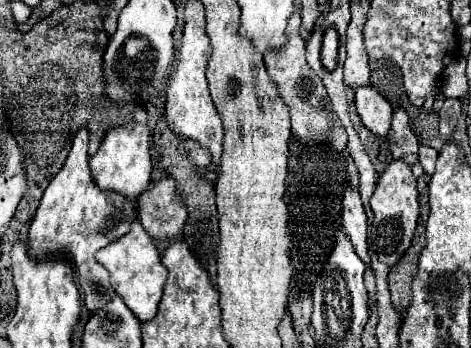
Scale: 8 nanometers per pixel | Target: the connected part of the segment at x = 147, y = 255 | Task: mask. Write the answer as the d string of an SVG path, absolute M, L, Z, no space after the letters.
M134 221L130 231L120 241L114 241L108 247L96 251L94 257L98 263L102 263L108 269L112 287L124 299L128 309L142 323L152 319L158 311L158 303L162 297L162 287L166 283L168 271L160 261L160 251L156 247L156 241L146 233L146 229L138 221Z

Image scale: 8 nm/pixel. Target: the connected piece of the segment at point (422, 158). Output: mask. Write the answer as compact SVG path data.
M420 145L418 161L420 161L422 169L424 169L428 175L432 175L432 173L434 173L434 163L436 163L436 157L438 157L436 149L432 149L432 147L426 147L426 145Z

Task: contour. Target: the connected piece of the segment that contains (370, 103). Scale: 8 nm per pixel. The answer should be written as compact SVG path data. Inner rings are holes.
M364 85L356 89L356 109L362 123L372 133L376 133L378 137L384 137L388 133L392 107L372 85Z

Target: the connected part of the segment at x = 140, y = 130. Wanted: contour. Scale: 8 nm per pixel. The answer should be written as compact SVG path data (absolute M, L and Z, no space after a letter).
M128 123L126 127L114 127L106 133L98 153L90 159L90 173L96 187L104 191L116 191L126 199L136 199L140 191L150 183L152 175L152 153L150 153L150 131L146 123Z

